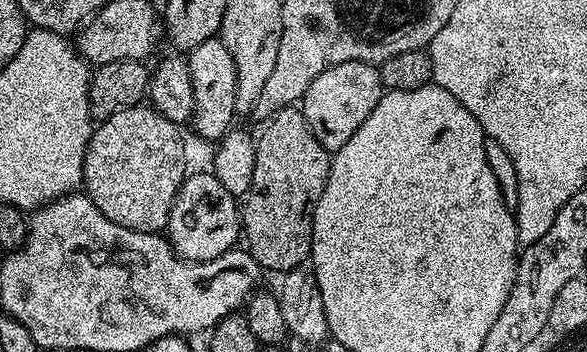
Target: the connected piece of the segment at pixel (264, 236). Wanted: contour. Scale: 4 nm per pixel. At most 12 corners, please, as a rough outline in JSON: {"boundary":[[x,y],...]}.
{"boundary":[[299,105],[256,138],[242,238],[257,267],[312,253],[330,151]]}

